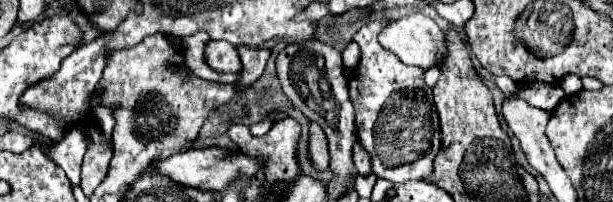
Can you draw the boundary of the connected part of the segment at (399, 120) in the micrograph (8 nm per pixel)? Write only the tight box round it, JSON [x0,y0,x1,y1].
[350,18,440,184]

